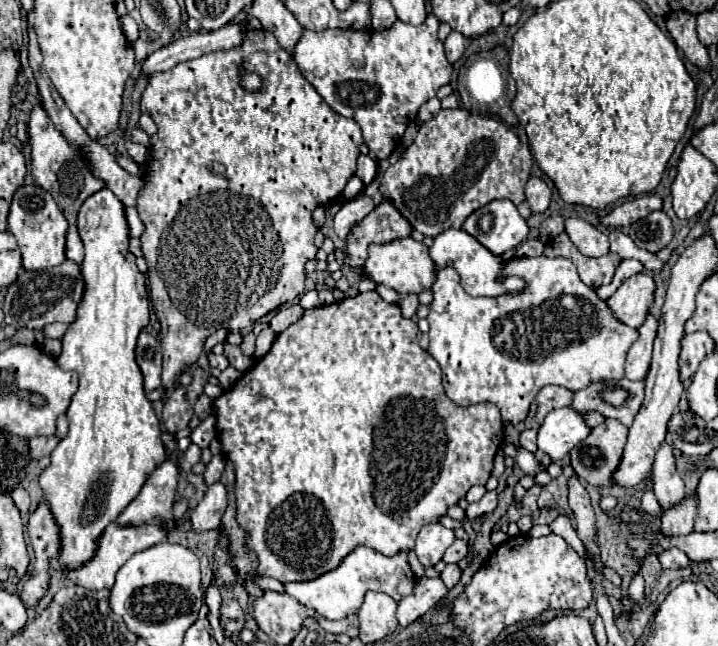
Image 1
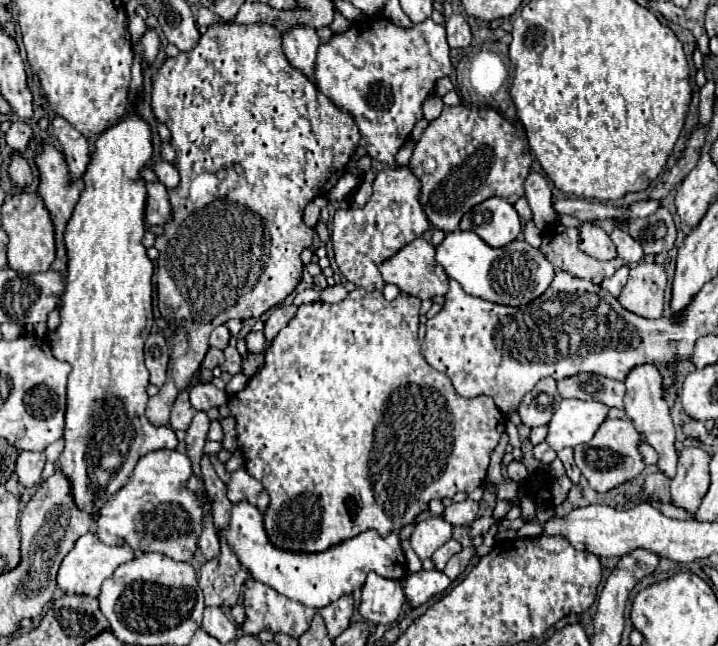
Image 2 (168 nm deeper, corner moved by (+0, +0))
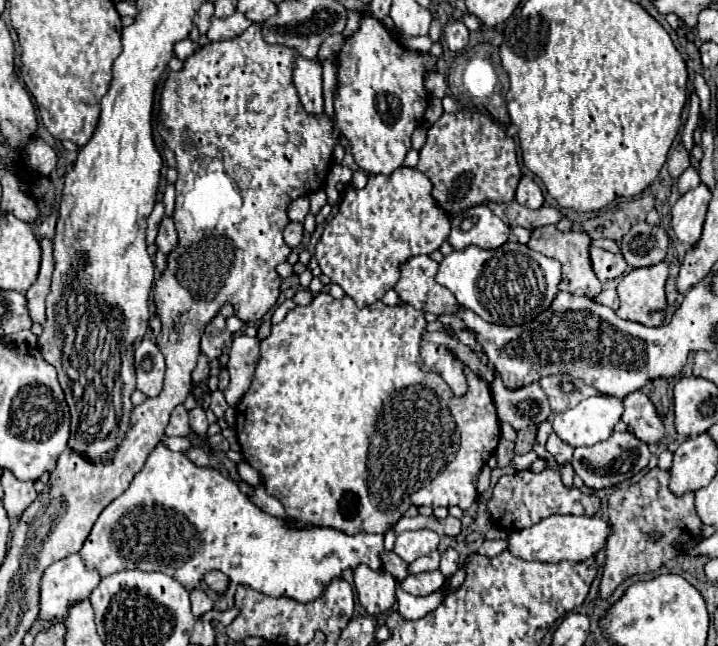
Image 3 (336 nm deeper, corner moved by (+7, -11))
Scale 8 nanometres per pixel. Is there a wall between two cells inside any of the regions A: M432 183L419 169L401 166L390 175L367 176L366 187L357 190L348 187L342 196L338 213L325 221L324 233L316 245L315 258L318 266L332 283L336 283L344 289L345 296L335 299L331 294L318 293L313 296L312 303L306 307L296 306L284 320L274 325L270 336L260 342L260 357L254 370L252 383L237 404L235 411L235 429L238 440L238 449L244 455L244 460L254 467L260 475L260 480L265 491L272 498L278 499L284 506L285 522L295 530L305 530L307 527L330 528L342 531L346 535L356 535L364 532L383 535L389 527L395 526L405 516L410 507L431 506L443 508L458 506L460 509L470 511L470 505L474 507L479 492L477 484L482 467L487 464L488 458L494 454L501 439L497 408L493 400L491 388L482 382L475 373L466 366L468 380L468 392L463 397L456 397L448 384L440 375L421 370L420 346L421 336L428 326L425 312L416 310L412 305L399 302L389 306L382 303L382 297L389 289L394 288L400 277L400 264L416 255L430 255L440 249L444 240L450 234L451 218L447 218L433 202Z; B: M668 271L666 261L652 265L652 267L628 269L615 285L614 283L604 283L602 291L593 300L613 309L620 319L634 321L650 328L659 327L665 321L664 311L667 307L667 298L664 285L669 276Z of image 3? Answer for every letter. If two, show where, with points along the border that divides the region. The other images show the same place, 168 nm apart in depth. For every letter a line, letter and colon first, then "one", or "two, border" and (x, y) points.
A: two, border (345, 295), (347, 294), (359, 306), (366, 306), (375, 300), (381, 300)
B: two, border (615, 285), (618, 298), (616, 311)

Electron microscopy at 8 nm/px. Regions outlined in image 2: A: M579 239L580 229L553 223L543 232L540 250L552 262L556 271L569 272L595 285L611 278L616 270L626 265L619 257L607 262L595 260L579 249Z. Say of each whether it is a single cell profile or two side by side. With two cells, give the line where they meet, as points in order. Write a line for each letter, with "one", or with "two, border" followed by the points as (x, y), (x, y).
A: one

